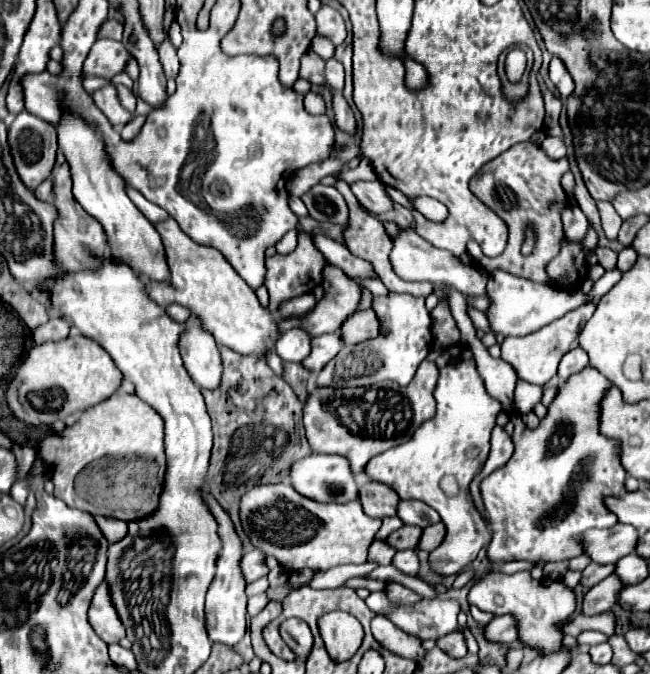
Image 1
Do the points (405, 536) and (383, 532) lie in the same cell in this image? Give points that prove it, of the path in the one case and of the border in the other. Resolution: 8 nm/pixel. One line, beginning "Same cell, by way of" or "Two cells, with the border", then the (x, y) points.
Two cells, with the border (385, 540), (390, 536), (390, 533), (393, 533), (394, 531), (396, 531), (396, 529), (403, 527), (403, 525)

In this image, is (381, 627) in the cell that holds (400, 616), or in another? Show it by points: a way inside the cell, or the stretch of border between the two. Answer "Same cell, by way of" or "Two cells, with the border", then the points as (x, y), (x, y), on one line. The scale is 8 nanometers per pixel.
Two cells, with the border (375, 616), (381, 615), (386, 617), (396, 627), (402, 629), (404, 633), (413, 635), (417, 637), (417, 640), (421, 640)

